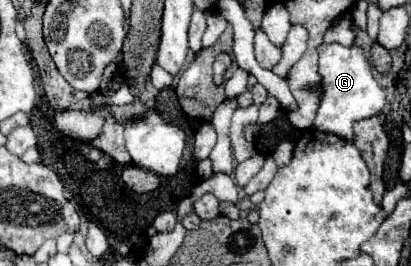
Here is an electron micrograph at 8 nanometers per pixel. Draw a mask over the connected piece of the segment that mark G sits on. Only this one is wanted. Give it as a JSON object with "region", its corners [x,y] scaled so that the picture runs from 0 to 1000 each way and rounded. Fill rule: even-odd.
{"region":[[[818,158],[779,165],[774,203],[779,203],[774,278],[783,293],[783,376],[769,414],[764,481],[779,496],[818,504],[837,526],[856,526],[861,459],[925,429],[925,414],[939,391],[939,353],[910,301],[910,286],[900,271],[900,226],[886,211],[876,173],[856,165],[842,180]]]}

